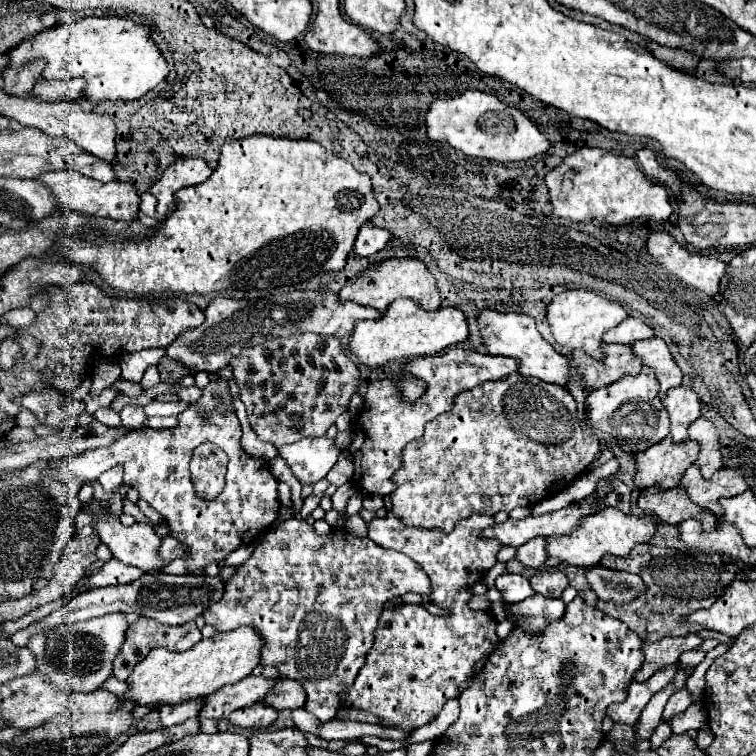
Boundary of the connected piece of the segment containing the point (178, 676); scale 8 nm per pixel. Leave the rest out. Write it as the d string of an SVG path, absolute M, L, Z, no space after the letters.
M250 626L238 630L218 632L208 640L200 640L186 652L170 652L166 648L154 648L130 674L130 690L126 698L134 698L136 704L178 704L188 698L208 696L226 684L236 684L250 676L262 662L262 636Z

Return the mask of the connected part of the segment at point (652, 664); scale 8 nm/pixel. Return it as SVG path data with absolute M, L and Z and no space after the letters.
M688 634L688 636L666 636L658 642L652 644L642 644L642 652L646 656L642 670L638 670L638 674L634 676L636 682L648 680L654 672L662 670L664 666L676 664L680 654L692 648L698 648L702 644L702 638L696 634Z

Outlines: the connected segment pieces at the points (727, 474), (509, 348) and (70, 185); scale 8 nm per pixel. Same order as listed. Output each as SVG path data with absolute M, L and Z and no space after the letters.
M696 464L690 466L690 470L686 470L682 478L682 486L698 506L712 510L716 516L724 514L724 508L720 506L720 498L738 496L748 488L746 480L732 468L722 468L710 480L704 480Z
M482 310L478 324L480 324L484 348L486 348L488 354L516 358L520 362L518 372L522 376L534 376L534 378L540 378L542 382L554 382L554 384L560 384L560 386L568 384L570 360L564 354L556 352L540 336L540 332L536 330L534 318L530 318L526 314L500 314L500 312L494 312L494 310Z
M62 170L62 172L46 172L38 178L42 184L46 184L58 198L60 204L66 210L76 210L80 214L86 216L106 216L112 220L126 220L128 224L138 220L138 212L140 212L140 194L136 190L134 184L128 182L108 182L102 184L94 178L82 176L74 170Z

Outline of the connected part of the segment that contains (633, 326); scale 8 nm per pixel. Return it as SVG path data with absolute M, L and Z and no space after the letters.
M626 318L626 322L620 322L618 328L608 330L604 342L614 342L614 344L632 344L636 340L644 340L644 338L652 338L654 330L650 326L646 326L642 320L638 318Z

